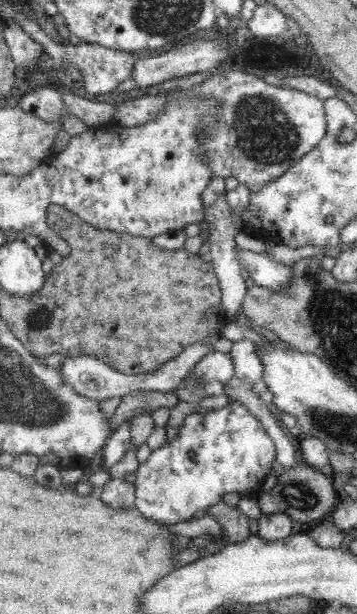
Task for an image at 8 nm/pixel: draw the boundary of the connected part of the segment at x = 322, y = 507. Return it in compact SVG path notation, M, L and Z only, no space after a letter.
M299 454L295 455L293 467L276 474L275 485L257 497L262 513L283 511L293 515L298 524L313 519L322 519L336 502L338 480L327 469L320 469L306 463Z

